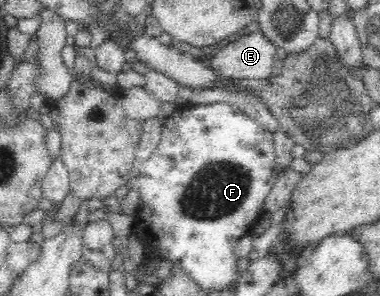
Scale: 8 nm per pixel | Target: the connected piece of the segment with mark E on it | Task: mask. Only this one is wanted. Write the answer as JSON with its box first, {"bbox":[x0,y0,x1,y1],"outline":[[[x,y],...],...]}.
{"bbox":[210,32,278,79],"outline":[[[260,32],[242,35],[219,49],[210,60],[210,67],[226,78],[266,79],[278,47]]]}

